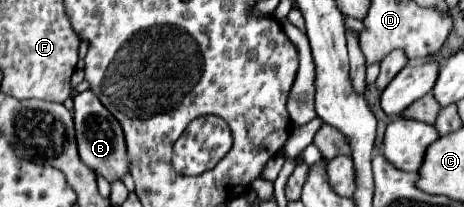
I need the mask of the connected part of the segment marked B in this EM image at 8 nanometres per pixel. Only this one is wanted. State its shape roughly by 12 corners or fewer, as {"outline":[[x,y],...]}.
{"outline":[[90,90],[74,96],[78,156],[112,184],[130,172],[124,130]]}

